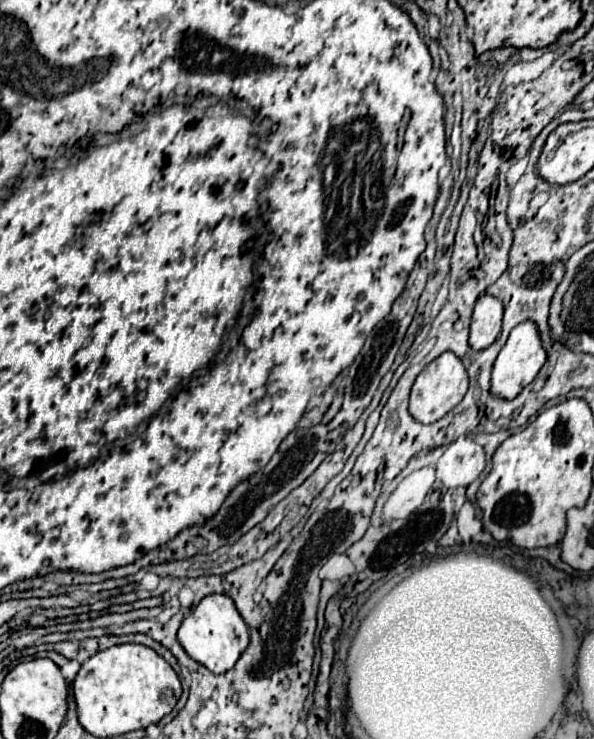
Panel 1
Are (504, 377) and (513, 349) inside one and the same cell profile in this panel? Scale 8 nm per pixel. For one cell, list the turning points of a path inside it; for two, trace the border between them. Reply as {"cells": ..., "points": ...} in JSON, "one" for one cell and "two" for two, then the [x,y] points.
{"cells":"one","points":[[504,362]]}

